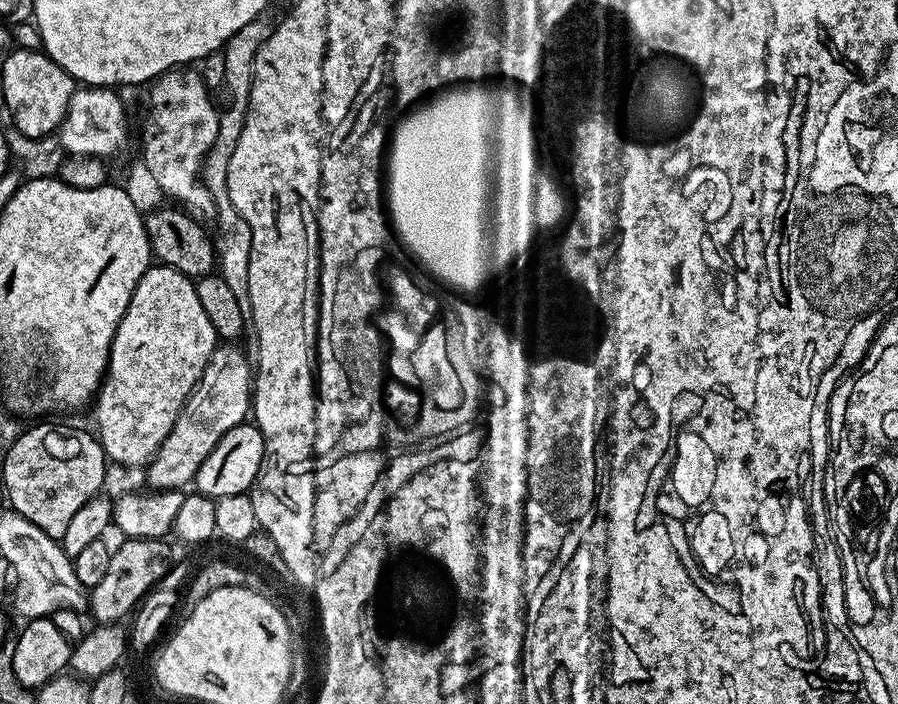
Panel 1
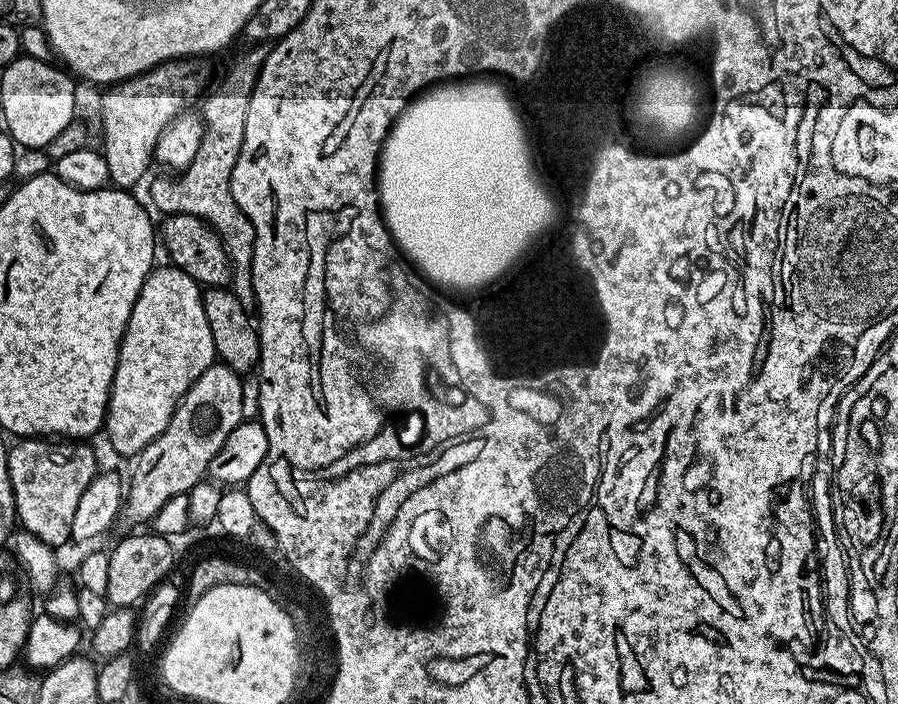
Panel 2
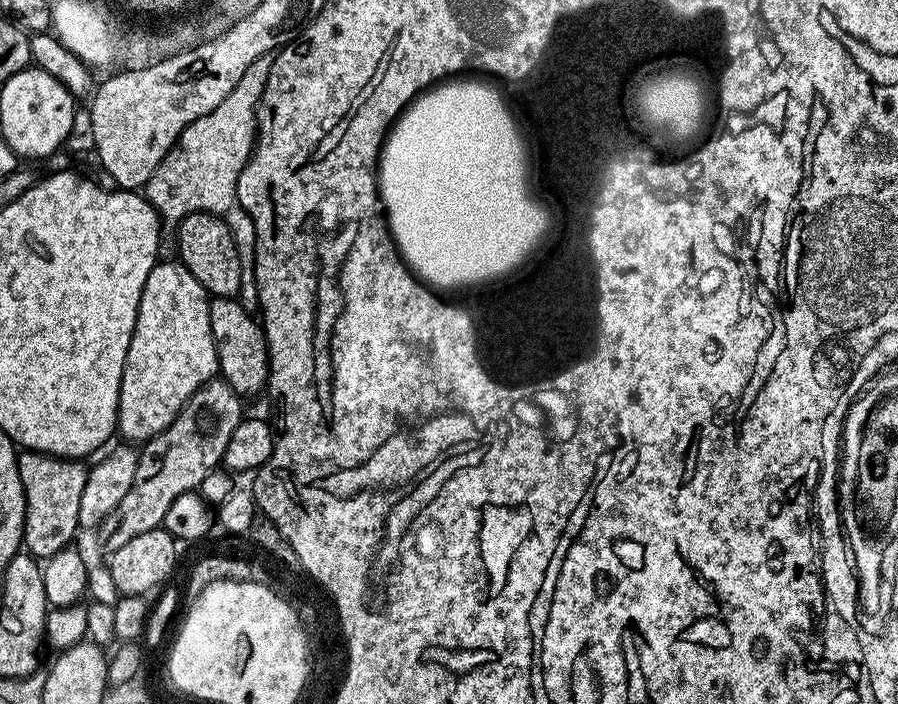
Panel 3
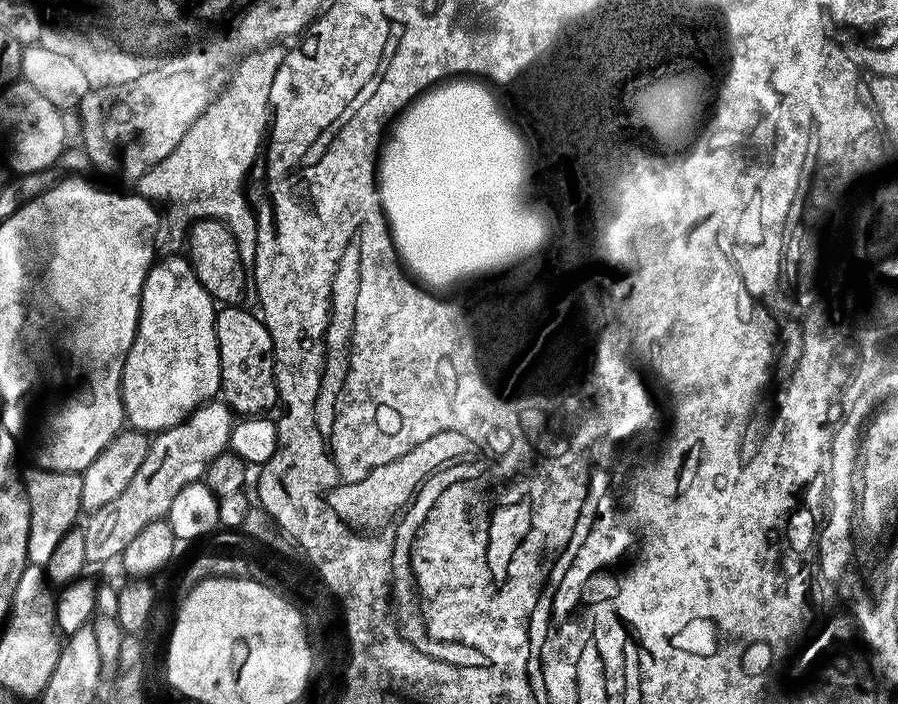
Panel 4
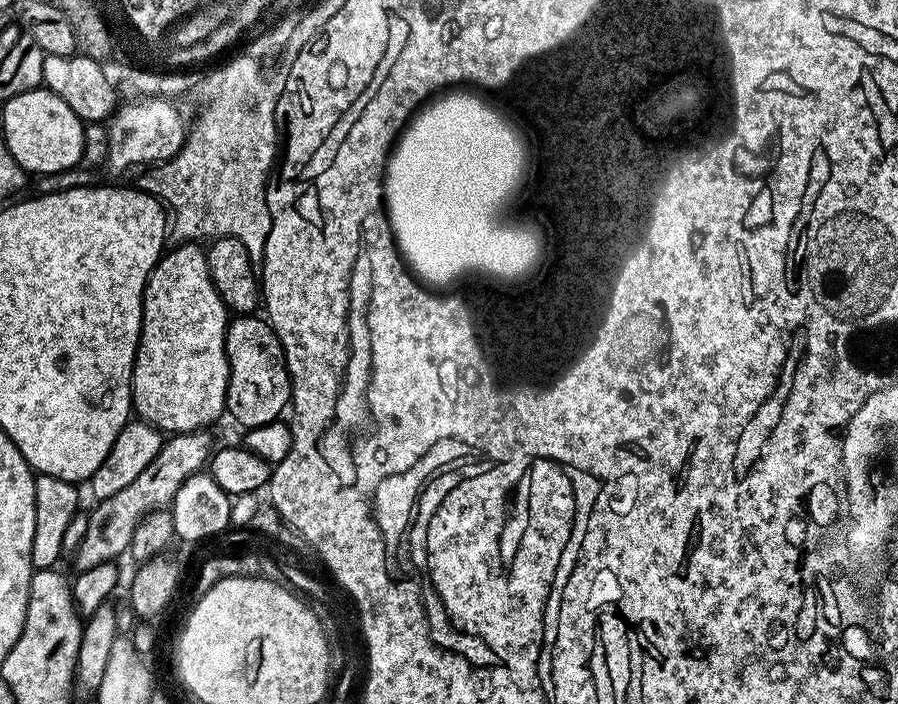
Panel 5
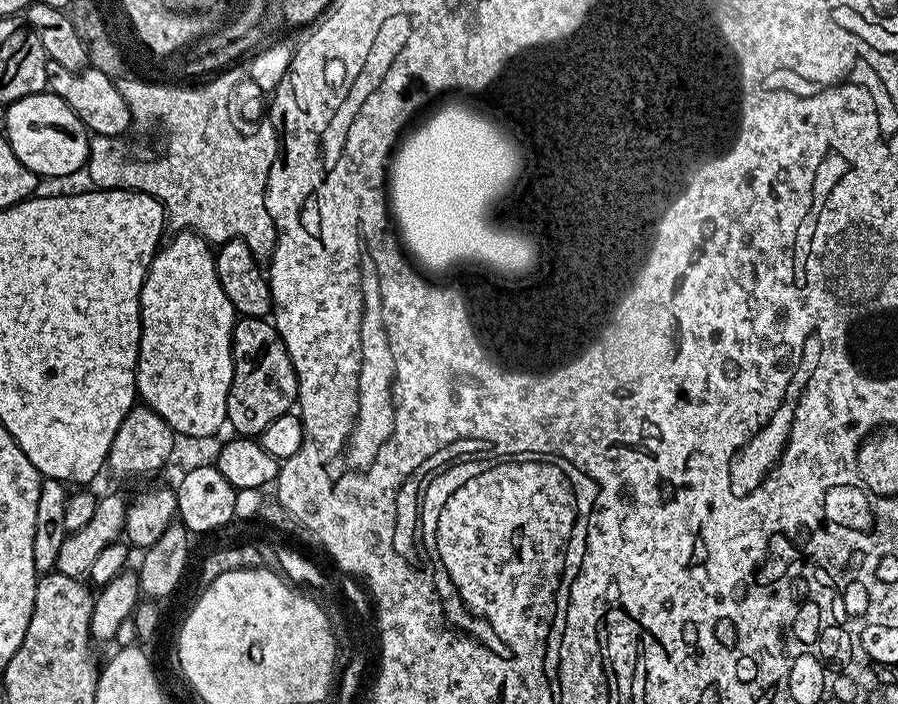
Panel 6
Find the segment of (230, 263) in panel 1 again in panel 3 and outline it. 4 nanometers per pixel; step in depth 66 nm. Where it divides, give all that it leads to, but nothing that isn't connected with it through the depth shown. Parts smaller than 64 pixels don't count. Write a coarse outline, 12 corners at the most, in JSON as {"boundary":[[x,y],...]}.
{"boundary":[[272,56],[181,134],[142,192],[161,221],[212,212],[260,307],[256,231],[238,202]]}

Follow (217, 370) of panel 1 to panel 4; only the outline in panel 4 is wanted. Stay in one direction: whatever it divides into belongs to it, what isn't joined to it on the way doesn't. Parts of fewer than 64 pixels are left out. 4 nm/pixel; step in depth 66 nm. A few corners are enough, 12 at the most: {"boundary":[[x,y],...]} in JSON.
{"boundary":[[213,398],[155,433],[126,490],[87,517],[89,565],[115,561],[226,451]]}

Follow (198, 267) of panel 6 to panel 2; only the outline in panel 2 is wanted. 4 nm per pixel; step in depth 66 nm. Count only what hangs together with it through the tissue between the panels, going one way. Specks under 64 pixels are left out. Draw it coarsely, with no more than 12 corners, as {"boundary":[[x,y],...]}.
{"boundary":[[146,278],[106,433],[135,458],[216,359],[201,285]]}

